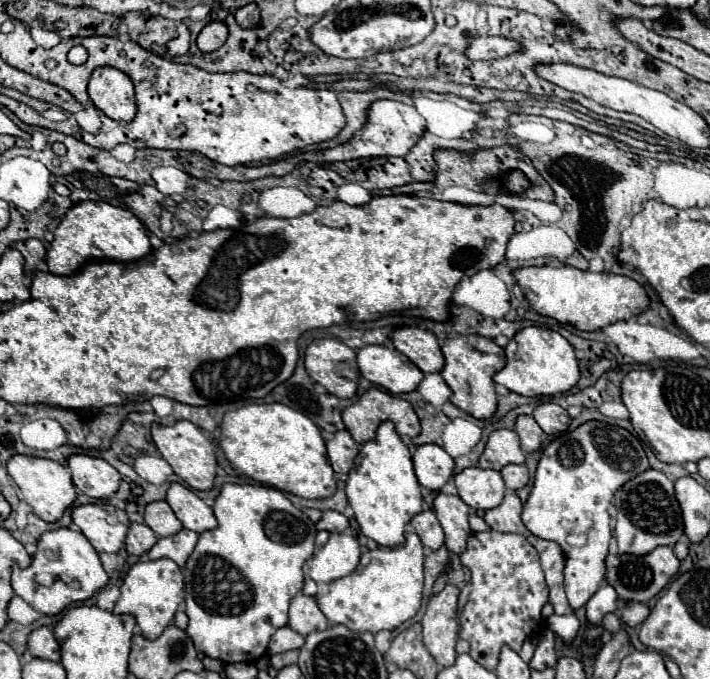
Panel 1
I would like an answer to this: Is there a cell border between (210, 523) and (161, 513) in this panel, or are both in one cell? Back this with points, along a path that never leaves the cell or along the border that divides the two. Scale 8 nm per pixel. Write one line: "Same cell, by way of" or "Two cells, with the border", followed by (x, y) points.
Two cells, with the border (164, 501), (169, 504), (171, 510), (173, 510), (175, 516), (177, 516), (184, 527)

